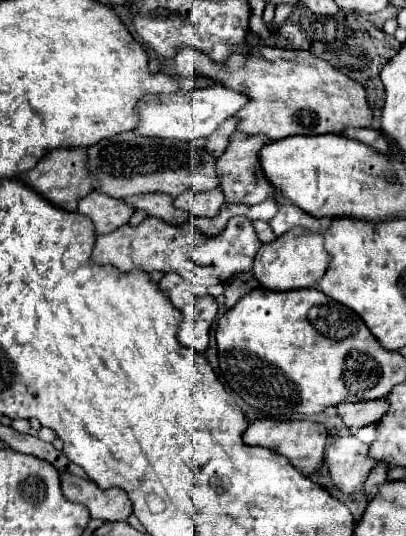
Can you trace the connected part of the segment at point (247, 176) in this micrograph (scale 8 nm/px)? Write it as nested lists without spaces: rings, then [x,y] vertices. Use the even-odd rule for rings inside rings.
[[[236,132],[232,136],[228,150],[216,162],[226,202],[238,202],[238,204],[252,206],[252,204],[260,204],[266,198],[274,196],[274,186],[270,186],[270,182],[266,182],[266,176],[262,174],[262,166],[258,162],[258,150],[262,150],[262,146],[270,144],[270,142],[272,140],[266,140],[264,136],[246,136],[242,132]]]

